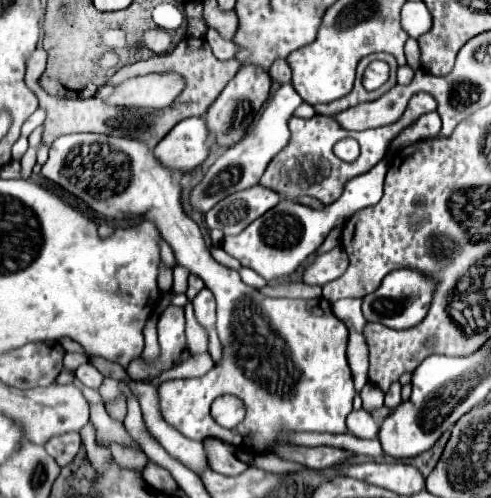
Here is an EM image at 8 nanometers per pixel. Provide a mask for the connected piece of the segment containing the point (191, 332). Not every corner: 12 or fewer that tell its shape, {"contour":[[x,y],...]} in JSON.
{"contour":[[190,302],[186,310],[186,344],[192,354],[208,350],[206,330],[194,320]]}

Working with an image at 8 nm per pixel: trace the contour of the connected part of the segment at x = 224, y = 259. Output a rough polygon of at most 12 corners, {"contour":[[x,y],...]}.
{"contour":[[212,246],[210,252],[220,264],[240,270],[242,264],[226,254],[220,246]]}

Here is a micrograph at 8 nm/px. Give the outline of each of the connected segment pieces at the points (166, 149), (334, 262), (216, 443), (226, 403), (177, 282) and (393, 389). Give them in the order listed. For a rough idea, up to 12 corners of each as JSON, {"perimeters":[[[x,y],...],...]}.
{"perimeters":[[[186,118],[154,148],[160,164],[192,172],[208,156],[204,118]],[[334,248],[304,270],[304,282],[324,286],[342,276],[348,256]],[[222,440],[204,444],[212,470],[238,476],[248,468]],[[218,396],[214,420],[224,428],[238,426],[246,406],[236,396]],[[182,266],[174,268],[172,292],[184,292],[188,270]],[[394,382],[386,392],[384,406],[396,408],[400,400],[400,384]]]}

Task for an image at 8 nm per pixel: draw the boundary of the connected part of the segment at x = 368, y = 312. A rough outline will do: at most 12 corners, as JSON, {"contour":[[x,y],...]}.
{"contour":[[394,270],[364,296],[368,322],[396,330],[428,314],[434,282]]}

